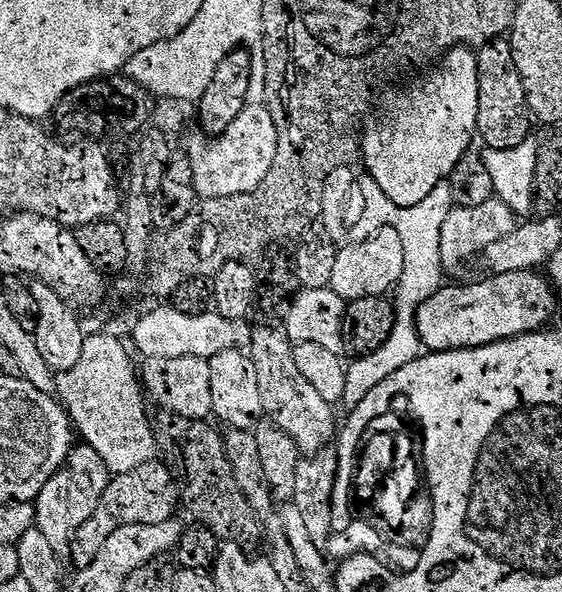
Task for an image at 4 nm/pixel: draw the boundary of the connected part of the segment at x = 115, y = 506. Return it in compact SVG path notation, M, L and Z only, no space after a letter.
M157 459L136 467L133 471L127 471L126 474L114 476L105 492L105 500L95 507L95 515L91 515L87 523L76 526L71 543L72 564L77 567L92 564L107 537L121 527L127 527L128 524L161 524L174 520L177 485L173 478L175 473Z

